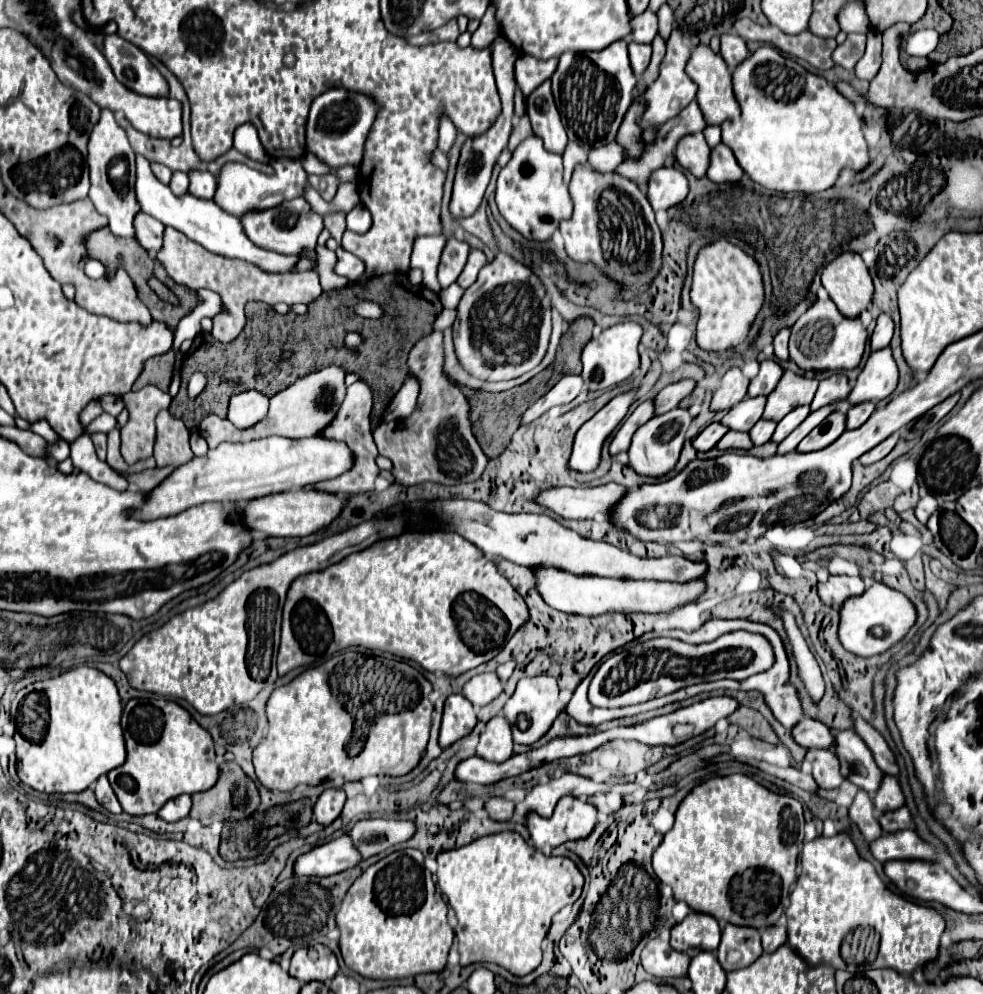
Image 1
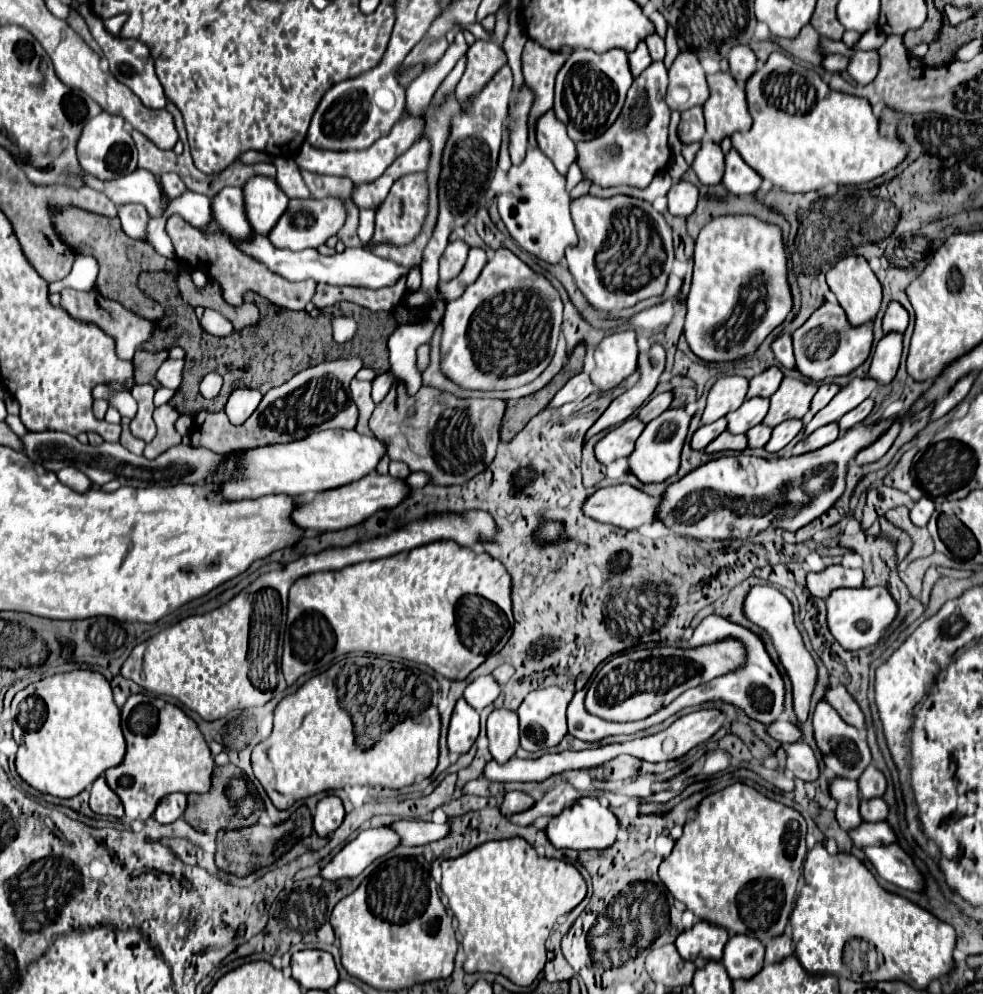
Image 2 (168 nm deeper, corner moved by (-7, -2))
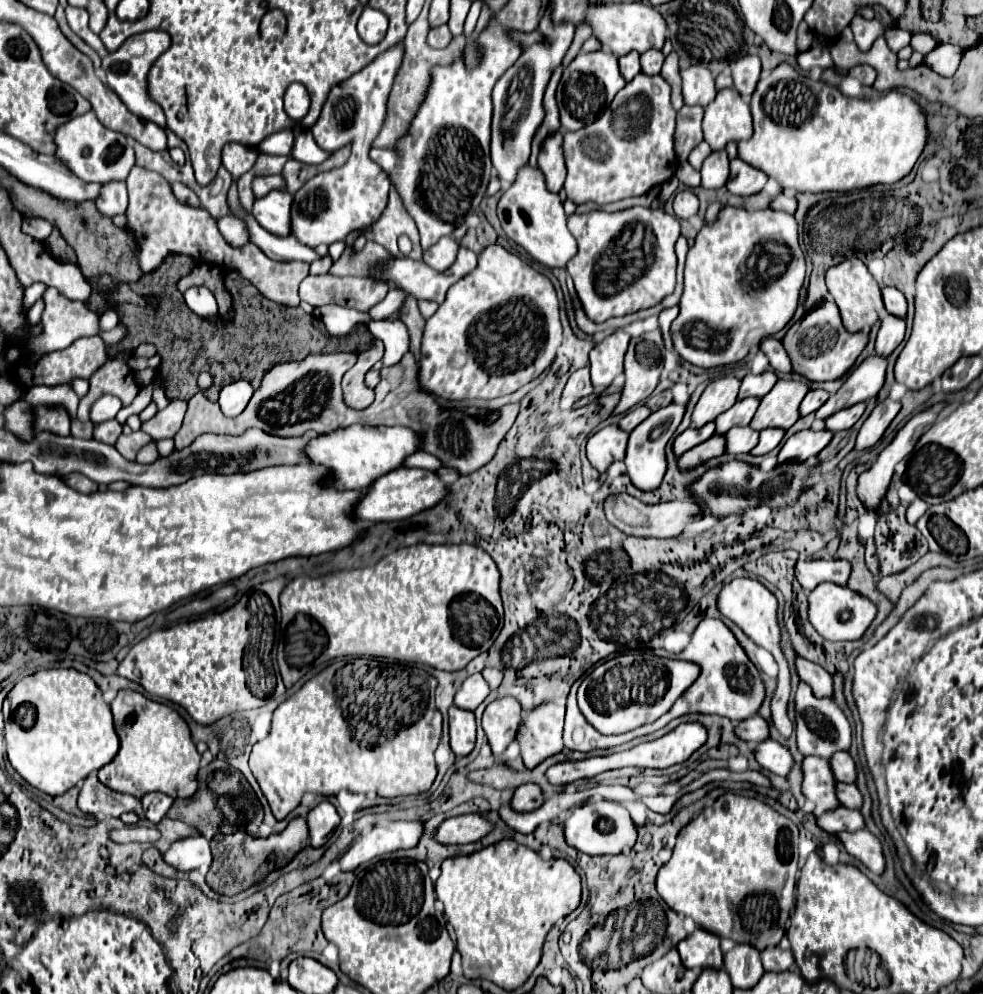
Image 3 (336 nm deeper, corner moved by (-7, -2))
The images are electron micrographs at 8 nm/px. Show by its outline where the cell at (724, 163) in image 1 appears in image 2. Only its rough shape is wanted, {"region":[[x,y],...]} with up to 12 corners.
{"region":[[735,148],[725,154],[721,184],[733,196],[757,192],[761,176]]}

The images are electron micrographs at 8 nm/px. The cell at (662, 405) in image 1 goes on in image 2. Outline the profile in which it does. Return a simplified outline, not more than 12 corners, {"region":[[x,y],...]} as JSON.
{"region":[[673,392],[649,400],[639,418],[647,424],[671,408]]}

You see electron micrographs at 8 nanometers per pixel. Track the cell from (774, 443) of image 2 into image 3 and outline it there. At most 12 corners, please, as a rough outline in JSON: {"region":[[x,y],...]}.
{"region":[[767,428],[759,432],[759,444],[753,456],[771,452],[783,438],[785,430]]}

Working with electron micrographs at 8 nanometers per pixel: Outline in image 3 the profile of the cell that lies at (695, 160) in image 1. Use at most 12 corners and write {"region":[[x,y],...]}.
{"region":[[711,152],[701,168],[703,188],[729,178],[727,152]]}

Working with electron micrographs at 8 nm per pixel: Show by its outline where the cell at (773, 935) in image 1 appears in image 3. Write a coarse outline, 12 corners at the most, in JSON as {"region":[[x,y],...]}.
{"region":[[779,946],[761,952],[765,972],[785,972],[793,952]]}

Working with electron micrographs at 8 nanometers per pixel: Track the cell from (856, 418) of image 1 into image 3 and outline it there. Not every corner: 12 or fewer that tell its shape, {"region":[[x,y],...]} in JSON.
{"region":[[865,402],[825,418],[829,432],[849,430],[865,412]]}

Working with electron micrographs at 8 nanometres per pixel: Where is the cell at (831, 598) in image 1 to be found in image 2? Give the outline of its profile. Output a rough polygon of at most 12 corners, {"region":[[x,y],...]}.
{"region":[[829,566],[807,576],[817,598],[837,588],[861,588],[863,572]]}

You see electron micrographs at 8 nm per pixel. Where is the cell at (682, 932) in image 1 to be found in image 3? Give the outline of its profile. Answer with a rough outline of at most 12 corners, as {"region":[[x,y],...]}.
{"region":[[697,928],[679,942],[687,968],[723,968],[719,936]]}

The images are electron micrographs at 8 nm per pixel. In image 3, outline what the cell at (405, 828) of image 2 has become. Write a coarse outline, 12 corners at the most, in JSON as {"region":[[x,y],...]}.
{"region":[[481,814],[447,818],[437,832],[441,844],[469,844],[491,832]]}

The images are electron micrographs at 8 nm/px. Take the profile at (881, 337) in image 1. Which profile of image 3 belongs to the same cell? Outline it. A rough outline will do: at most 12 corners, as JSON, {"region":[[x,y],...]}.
{"region":[[883,286],[883,302],[889,314],[905,318],[907,300],[901,290]]}

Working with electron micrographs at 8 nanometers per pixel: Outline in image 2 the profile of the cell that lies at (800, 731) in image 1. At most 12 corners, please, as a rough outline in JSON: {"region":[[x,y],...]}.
{"region":[[773,722],[769,734],[783,744],[801,740],[799,724]]}

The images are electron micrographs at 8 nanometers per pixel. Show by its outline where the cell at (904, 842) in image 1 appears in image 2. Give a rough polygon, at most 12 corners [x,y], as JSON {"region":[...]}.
{"region":[[863,822],[849,836],[857,848],[889,846],[897,834],[887,822]]}

